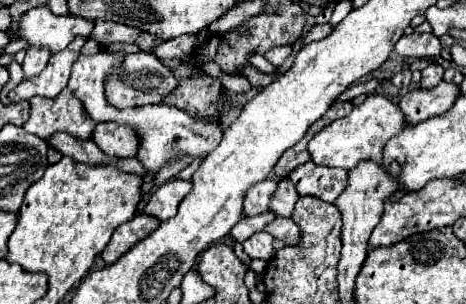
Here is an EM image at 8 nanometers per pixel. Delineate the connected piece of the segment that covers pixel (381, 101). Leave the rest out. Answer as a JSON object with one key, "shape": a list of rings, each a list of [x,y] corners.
{"shape":[[[369,94],[369,98],[363,104],[355,106],[349,116],[331,122],[319,134],[315,134],[307,150],[311,158],[315,160],[315,164],[321,164],[321,166],[339,166],[339,168],[351,170],[363,160],[373,160],[375,164],[383,166],[383,146],[393,136],[403,132],[405,126],[407,126],[405,114],[395,102],[391,102],[383,94]]]}

